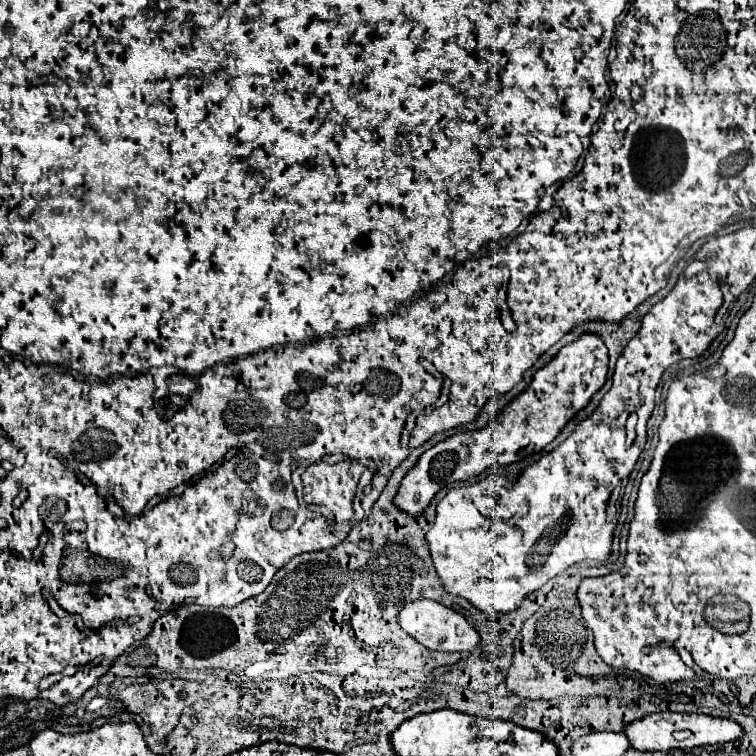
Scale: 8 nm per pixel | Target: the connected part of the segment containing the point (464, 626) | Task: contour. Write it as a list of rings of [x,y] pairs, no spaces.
[[[418,599],[414,603],[408,603],[408,605],[404,605],[400,609],[400,613],[398,613],[396,619],[398,619],[398,625],[402,627],[402,631],[406,631],[418,643],[422,643],[424,647],[434,649],[434,651],[470,651],[480,641],[476,629],[466,621],[464,615],[460,615],[454,609],[444,607],[438,601]]]

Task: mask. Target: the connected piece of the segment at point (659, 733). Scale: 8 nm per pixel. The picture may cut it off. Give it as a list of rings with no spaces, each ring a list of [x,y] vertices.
[[[652,713],[638,721],[632,721],[624,735],[630,739],[630,745],[640,751],[670,751],[670,749],[692,749],[698,745],[720,745],[736,741],[744,735],[744,729],[730,719],[720,719],[712,715],[698,713]]]

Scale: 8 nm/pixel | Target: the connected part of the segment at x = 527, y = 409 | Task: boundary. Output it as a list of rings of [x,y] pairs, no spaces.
[[[584,333],[570,345],[564,345],[552,361],[548,361],[540,371],[536,371],[532,383],[512,399],[494,419],[494,423],[486,425],[478,431],[462,431],[454,433],[448,439],[430,447],[416,463],[416,467],[402,479],[400,491],[394,499],[396,507],[420,515],[430,499],[452,481],[462,481],[476,477],[488,467],[502,467],[516,461],[520,449],[534,445],[536,451],[544,449],[548,443],[556,439],[566,421],[576,415],[582,407],[588,405],[592,395],[604,385],[608,373],[608,349],[602,337],[596,333]]]

